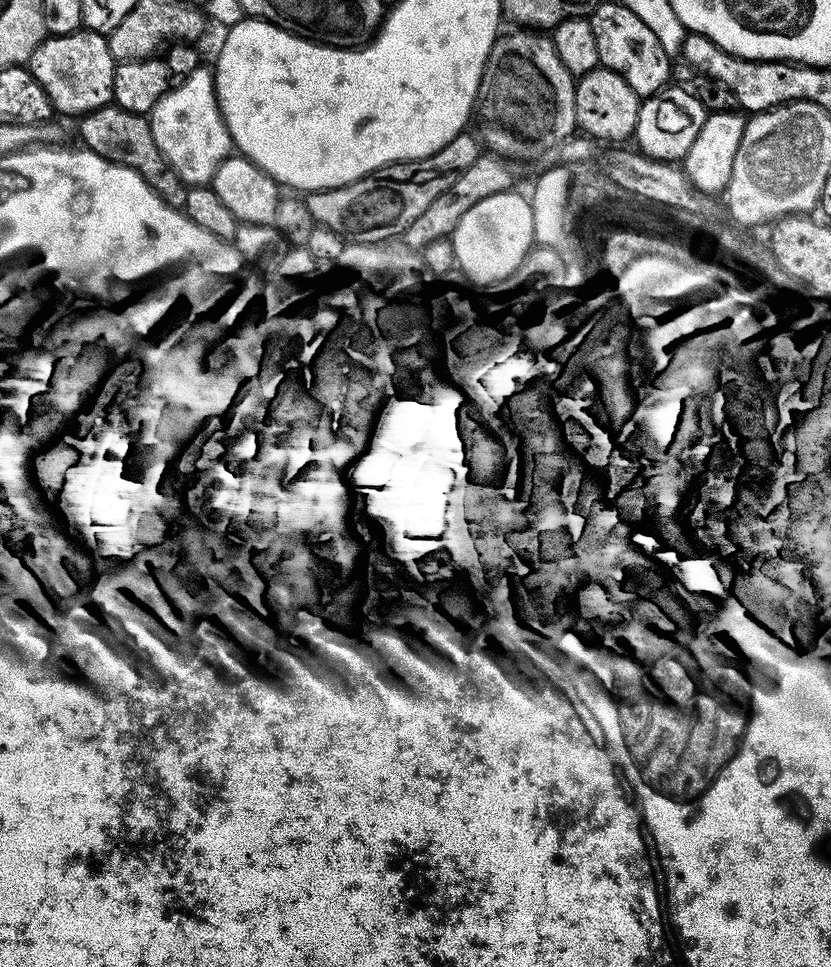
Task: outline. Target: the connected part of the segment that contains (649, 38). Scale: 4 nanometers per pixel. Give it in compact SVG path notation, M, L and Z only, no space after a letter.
M601 2L590 17L592 29L594 30L594 42L598 42L598 54L602 57L603 67L609 68L610 71L616 72L634 90L640 93L641 97L648 98L656 92L668 80L668 75L672 72L670 54L662 50L658 42L658 34L634 14L626 6L618 2Z

